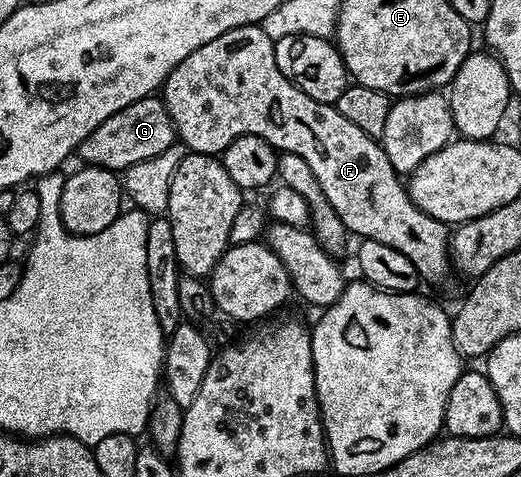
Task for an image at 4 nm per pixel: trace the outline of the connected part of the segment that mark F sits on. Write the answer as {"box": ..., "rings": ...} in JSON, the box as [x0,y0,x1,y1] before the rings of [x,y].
{"box":[162,25,450,283],"rings":[[[259,25],[239,26],[218,36],[218,40],[210,40],[210,44],[202,44],[202,48],[198,48],[198,52],[190,52],[190,56],[186,56],[186,60],[182,60],[182,64],[178,64],[178,68],[174,68],[174,72],[170,72],[170,76],[165,80],[162,87],[162,101],[164,107],[170,112],[170,120],[176,129],[177,139],[187,146],[191,153],[220,156],[238,136],[246,136],[247,134],[262,136],[262,140],[269,142],[276,151],[294,152],[294,156],[302,156],[302,160],[306,160],[306,164],[310,164],[314,176],[318,176],[318,184],[322,184],[322,192],[326,192],[326,200],[330,200],[330,208],[334,208],[334,212],[338,212],[338,220],[342,220],[344,229],[348,231],[349,235],[356,237],[357,234],[357,239],[360,240],[373,238],[378,240],[378,244],[387,244],[389,248],[402,252],[402,256],[406,256],[406,260],[410,260],[410,264],[414,264],[414,268],[418,268],[421,279],[425,283],[440,282],[447,276],[448,270],[450,271],[449,223],[434,220],[434,216],[422,212],[422,208],[418,208],[412,203],[407,185],[402,181],[401,175],[396,173],[394,164],[390,164],[383,145],[377,139],[366,136],[366,132],[362,132],[362,128],[357,128],[351,120],[346,120],[346,116],[342,116],[342,112],[338,112],[333,103],[319,102],[306,96],[306,92],[302,92],[302,88],[295,86],[291,78],[282,76],[282,72],[278,68],[278,60],[274,60],[274,39],[266,36],[266,32]]]}

